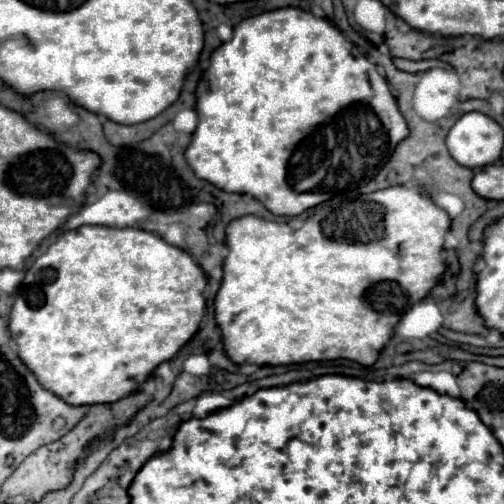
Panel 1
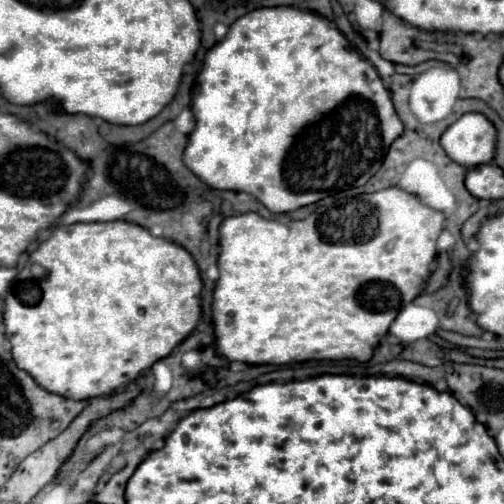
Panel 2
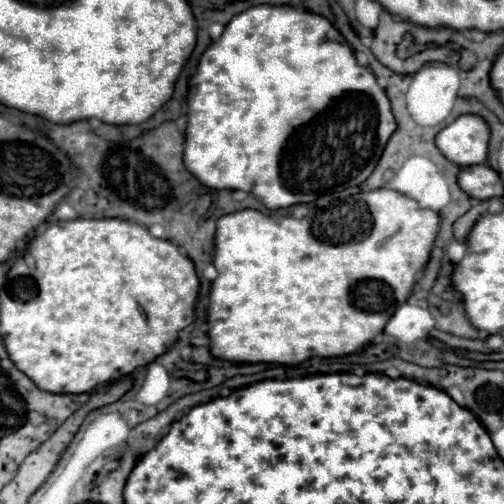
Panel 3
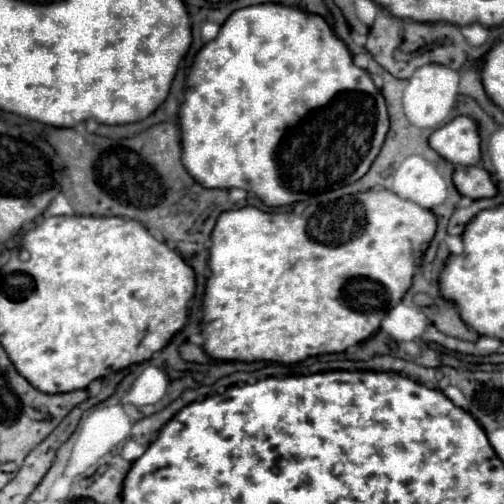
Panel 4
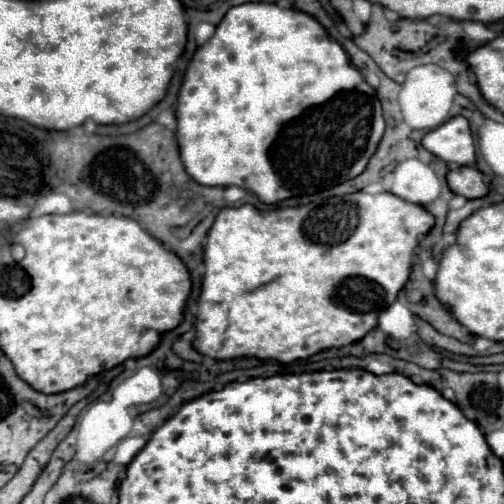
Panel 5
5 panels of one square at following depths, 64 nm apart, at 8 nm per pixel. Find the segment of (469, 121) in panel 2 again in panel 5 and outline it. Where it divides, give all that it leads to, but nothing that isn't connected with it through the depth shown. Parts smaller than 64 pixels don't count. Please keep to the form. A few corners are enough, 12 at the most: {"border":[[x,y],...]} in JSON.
{"border":[[454,116],[422,138],[448,164],[476,164],[470,124]]}

